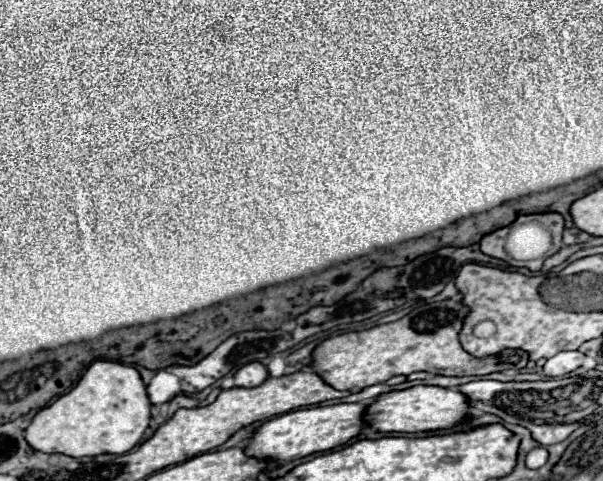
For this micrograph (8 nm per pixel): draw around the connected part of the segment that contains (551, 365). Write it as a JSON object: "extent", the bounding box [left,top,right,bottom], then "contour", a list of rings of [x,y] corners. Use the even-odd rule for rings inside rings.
{"extent":[542,352,584,378],"contour":[[[558,352],[556,356],[548,358],[542,372],[550,378],[558,378],[558,376],[566,376],[570,372],[574,372],[576,368],[580,368],[584,362],[584,354],[582,352]]]}

